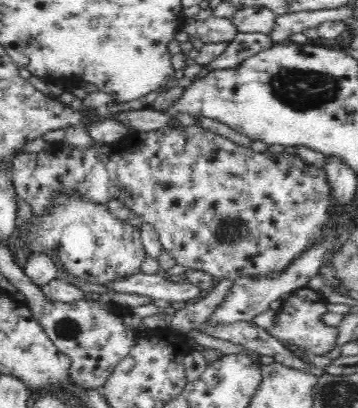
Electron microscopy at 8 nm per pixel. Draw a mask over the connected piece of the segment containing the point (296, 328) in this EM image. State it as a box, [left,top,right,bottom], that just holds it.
[267,286,339,356]

